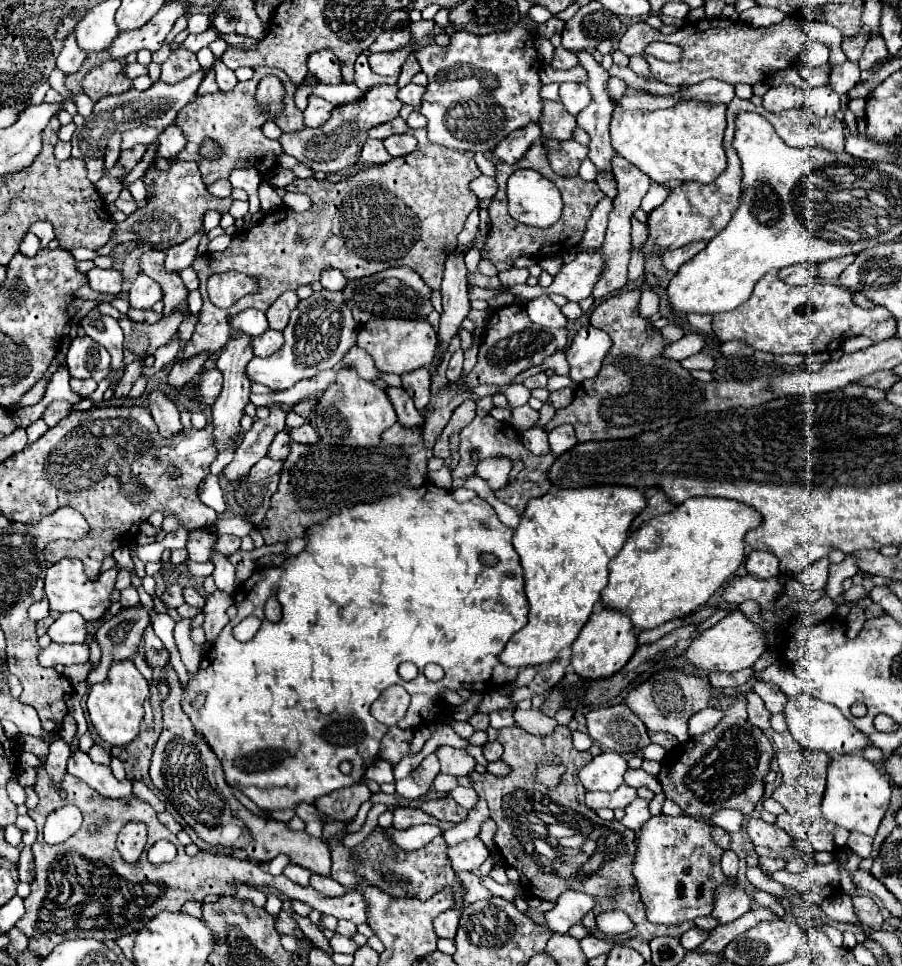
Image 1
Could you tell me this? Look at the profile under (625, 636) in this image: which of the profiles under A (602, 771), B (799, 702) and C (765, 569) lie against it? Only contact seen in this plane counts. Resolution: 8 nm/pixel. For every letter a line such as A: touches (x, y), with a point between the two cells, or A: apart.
A: apart
B: apart
C: apart

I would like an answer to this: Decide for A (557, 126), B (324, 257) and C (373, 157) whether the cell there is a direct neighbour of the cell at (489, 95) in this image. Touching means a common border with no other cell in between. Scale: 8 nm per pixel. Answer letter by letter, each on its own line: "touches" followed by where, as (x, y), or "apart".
A: touches (541, 110)
B: touches (441, 144)
C: apart

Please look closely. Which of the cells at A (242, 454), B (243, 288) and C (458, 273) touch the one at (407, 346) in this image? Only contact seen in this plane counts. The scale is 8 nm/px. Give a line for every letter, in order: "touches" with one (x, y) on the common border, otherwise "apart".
A: apart
B: apart
C: touches (437, 339)

